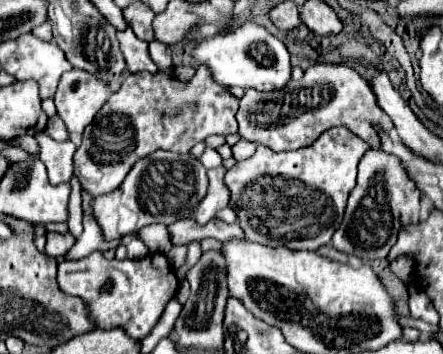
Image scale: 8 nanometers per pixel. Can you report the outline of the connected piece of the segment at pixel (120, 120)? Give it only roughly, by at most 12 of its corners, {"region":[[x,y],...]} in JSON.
{"region":[[129,74],[85,128],[75,176],[113,192],[155,150],[235,134],[239,100],[189,84]]}

